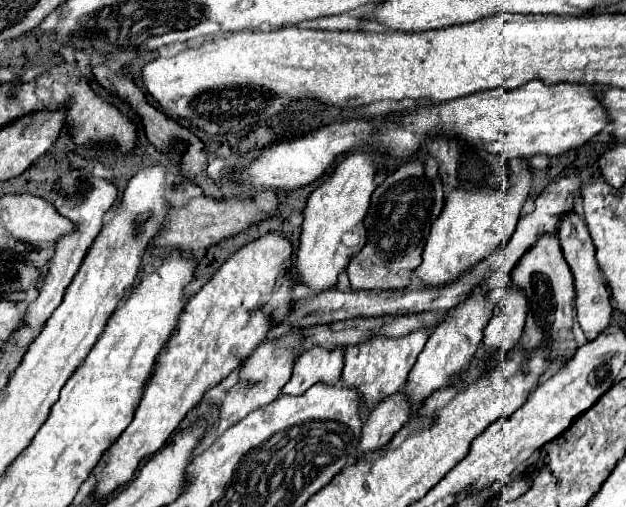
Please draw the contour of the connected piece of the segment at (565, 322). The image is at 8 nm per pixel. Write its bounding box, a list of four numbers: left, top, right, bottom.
[511,232,577,362]

